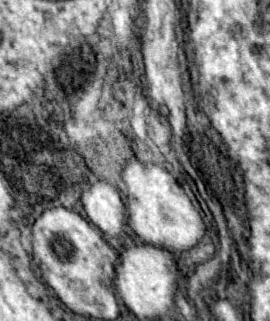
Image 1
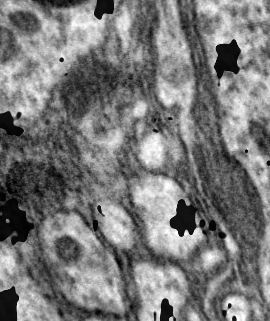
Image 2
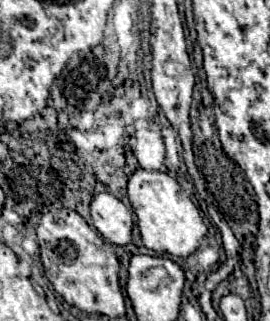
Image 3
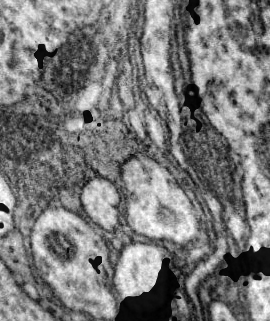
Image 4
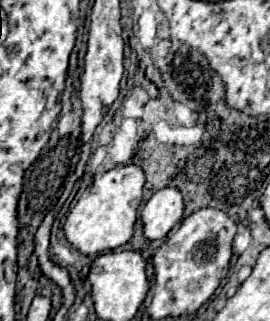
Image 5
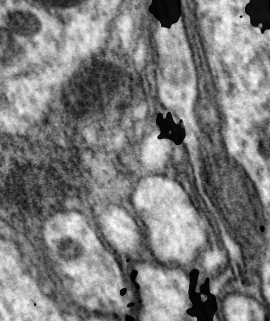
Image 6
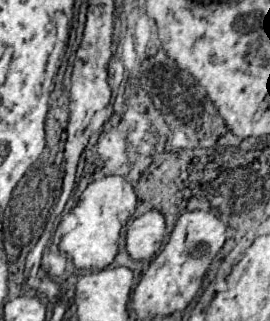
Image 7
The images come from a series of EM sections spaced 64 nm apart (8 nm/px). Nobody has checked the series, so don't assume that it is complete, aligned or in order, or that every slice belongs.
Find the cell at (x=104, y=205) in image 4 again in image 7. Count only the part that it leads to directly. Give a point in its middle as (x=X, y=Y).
(x=145, y=235)

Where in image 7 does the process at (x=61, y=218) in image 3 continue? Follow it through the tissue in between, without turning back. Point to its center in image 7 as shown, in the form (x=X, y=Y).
(x=173, y=279)

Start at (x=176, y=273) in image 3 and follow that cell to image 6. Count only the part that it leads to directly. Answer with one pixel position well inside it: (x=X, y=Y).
(x=166, y=292)

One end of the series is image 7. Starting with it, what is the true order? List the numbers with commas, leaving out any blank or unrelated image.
7, 6, 2, 3, 5, 1, 4

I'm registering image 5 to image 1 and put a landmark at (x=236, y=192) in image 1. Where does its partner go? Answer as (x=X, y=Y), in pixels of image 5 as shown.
(x=33, y=192)

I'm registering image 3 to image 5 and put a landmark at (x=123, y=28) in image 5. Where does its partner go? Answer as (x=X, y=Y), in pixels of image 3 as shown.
(x=146, y=28)

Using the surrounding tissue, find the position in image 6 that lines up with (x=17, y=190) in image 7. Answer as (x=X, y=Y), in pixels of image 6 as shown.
(x=252, y=190)

